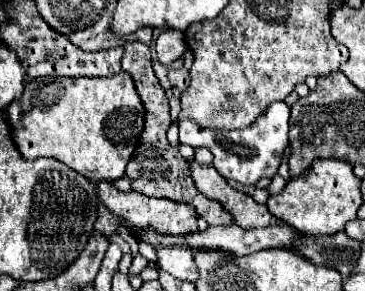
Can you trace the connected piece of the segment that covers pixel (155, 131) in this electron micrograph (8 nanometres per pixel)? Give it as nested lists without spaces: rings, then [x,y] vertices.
[[[127,42],[121,58],[121,66],[123,70],[133,78],[133,84],[137,88],[137,94],[145,106],[145,126],[143,126],[143,136],[139,136],[139,144],[137,150],[133,152],[125,176],[131,180],[131,190],[139,192],[139,194],[147,194],[147,196],[155,196],[155,198],[167,198],[173,202],[189,202],[195,206],[197,214],[201,218],[205,218],[205,222],[209,226],[221,226],[221,224],[233,224],[231,214],[227,214],[227,210],[223,210],[223,206],[211,198],[207,198],[205,194],[201,194],[189,174],[189,164],[185,162],[185,158],[179,154],[177,146],[171,146],[167,142],[167,128],[169,128],[169,102],[165,96],[165,90],[159,86],[153,68],[151,68],[151,50],[149,46],[141,44],[141,42]]]

